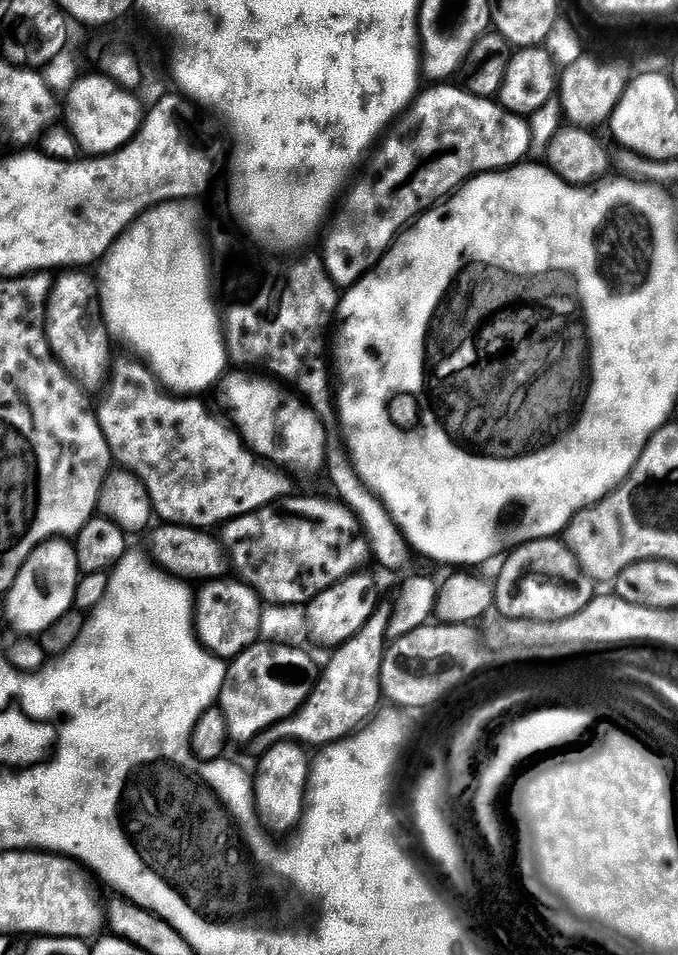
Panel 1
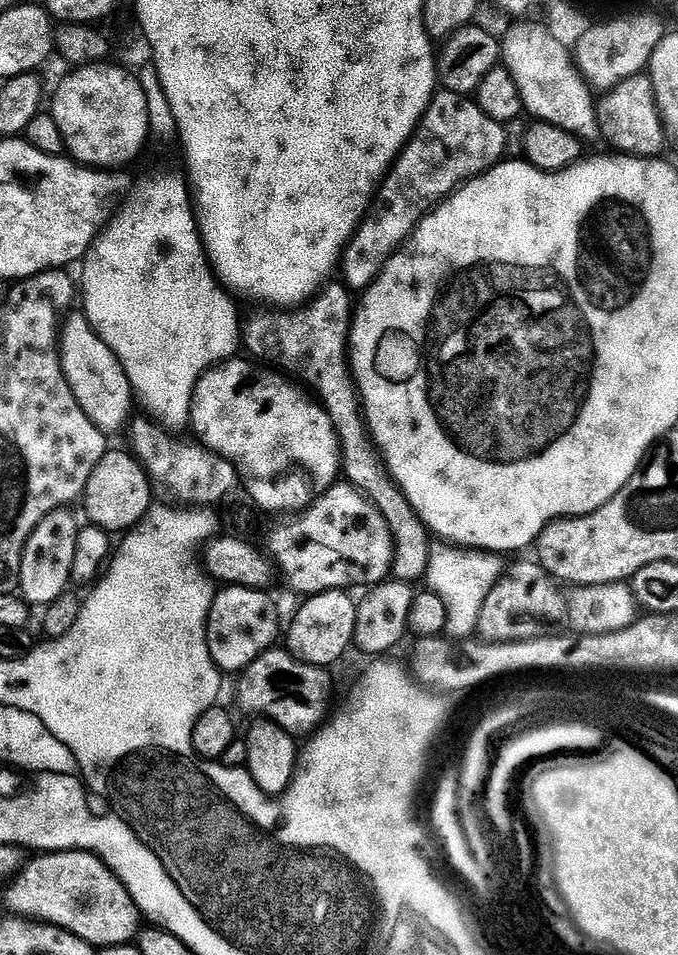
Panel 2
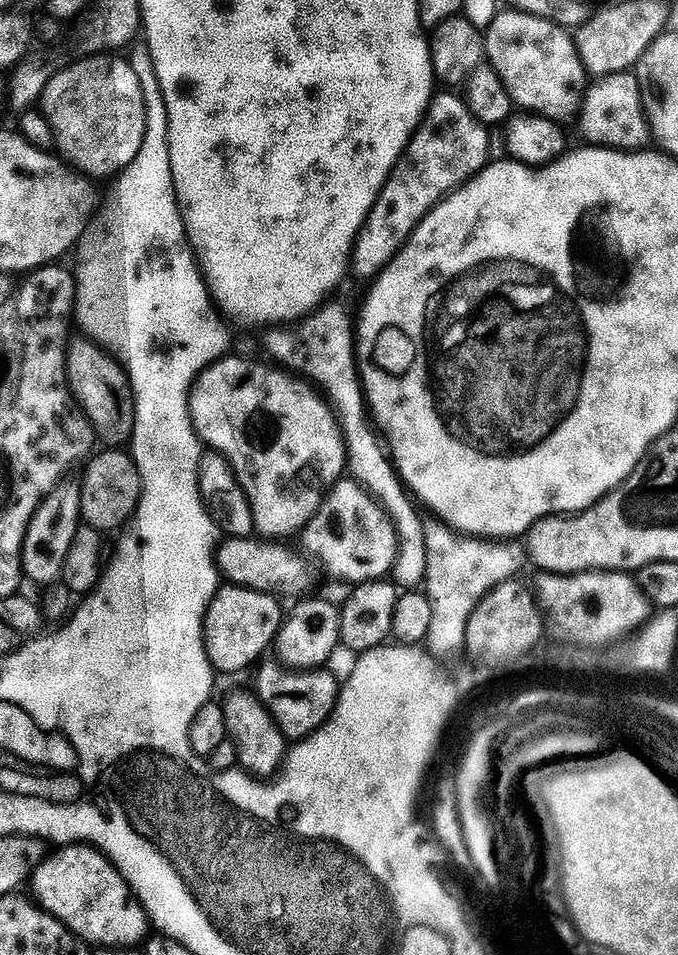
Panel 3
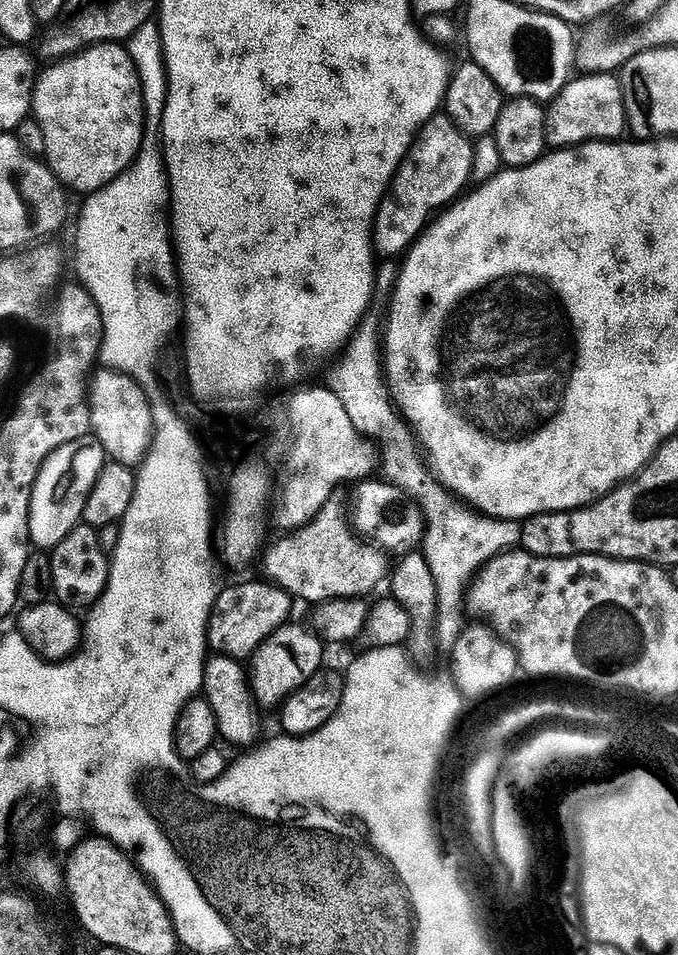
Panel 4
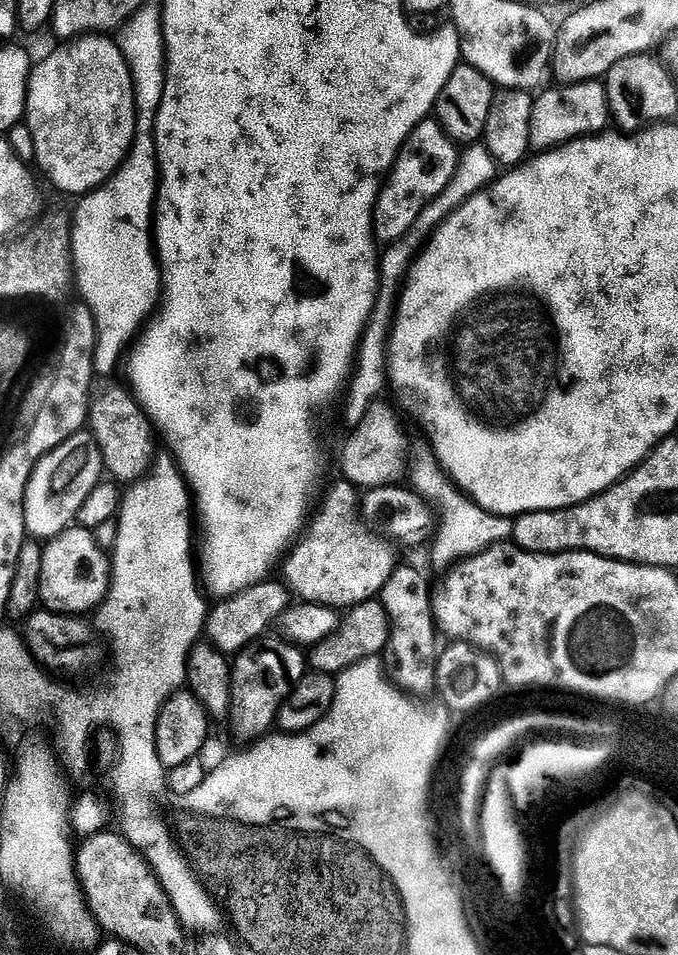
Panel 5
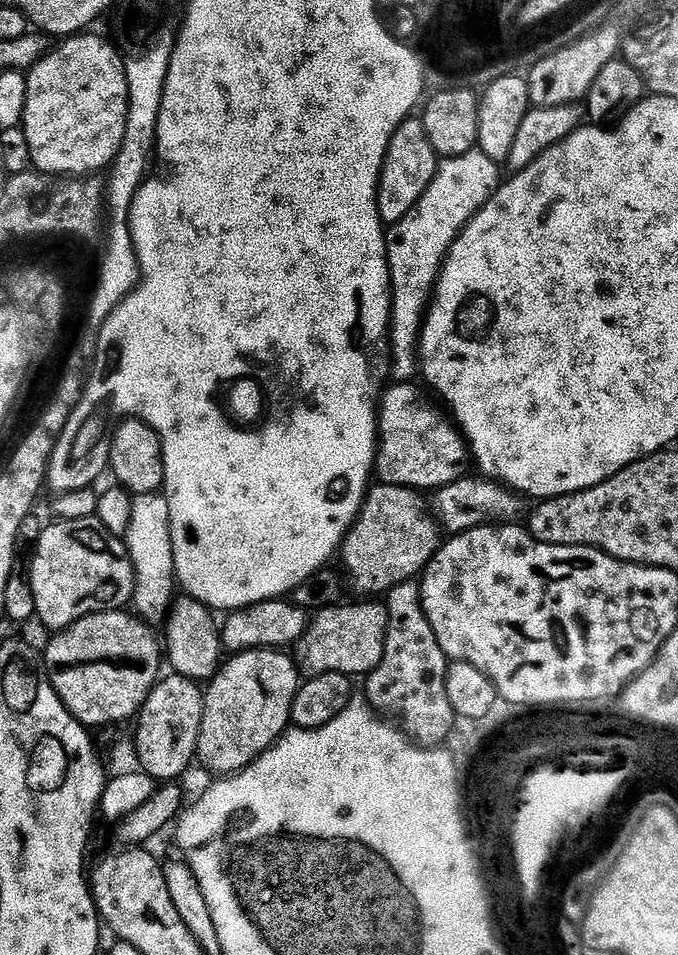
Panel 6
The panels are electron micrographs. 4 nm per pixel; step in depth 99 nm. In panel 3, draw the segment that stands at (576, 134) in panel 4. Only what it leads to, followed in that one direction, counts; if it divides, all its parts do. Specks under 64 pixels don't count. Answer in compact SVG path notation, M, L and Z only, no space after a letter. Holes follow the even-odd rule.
M621 70L587 85L578 109L580 132L587 143L617 150L640 150L649 143L648 120L644 117L642 94L631 71ZM596 83L596 84L592 84Z

